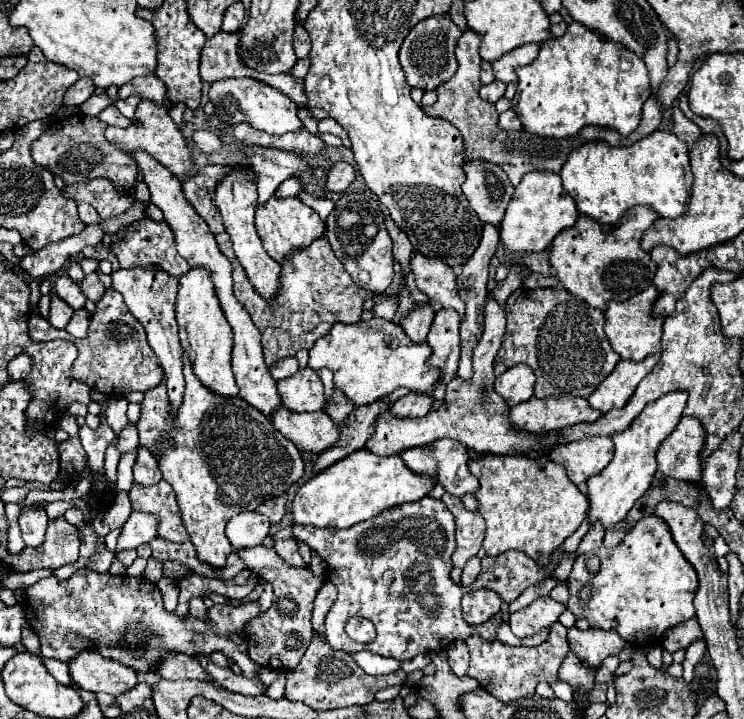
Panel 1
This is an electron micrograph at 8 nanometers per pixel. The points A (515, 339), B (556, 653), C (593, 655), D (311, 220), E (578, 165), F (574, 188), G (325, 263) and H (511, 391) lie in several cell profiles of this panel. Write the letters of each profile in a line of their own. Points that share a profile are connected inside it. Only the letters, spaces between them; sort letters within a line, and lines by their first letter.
A
B
C
D
E F
G
H

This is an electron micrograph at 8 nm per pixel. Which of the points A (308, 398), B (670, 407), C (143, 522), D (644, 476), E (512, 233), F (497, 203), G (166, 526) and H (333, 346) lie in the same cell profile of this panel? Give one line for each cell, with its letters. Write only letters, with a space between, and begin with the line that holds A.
A
B D
C
E
F
G
H

